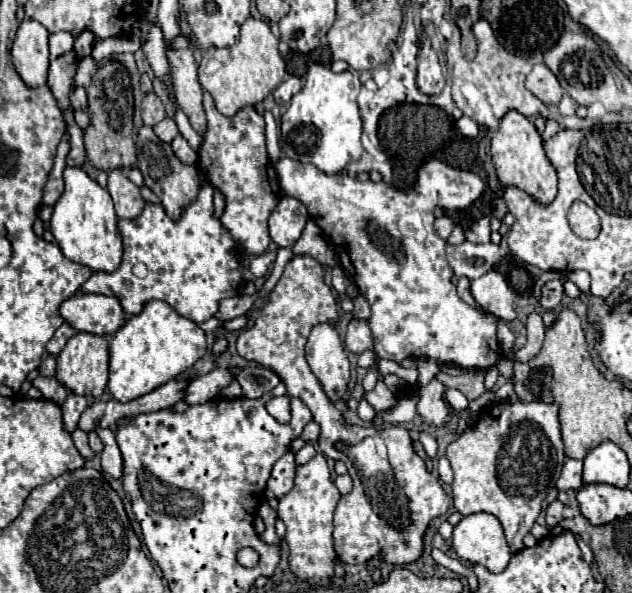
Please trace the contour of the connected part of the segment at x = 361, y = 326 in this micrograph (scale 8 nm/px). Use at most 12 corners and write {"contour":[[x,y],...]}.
{"contour":[[350,321],[346,349],[362,353],[374,347],[366,321]]}

